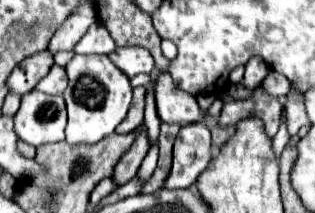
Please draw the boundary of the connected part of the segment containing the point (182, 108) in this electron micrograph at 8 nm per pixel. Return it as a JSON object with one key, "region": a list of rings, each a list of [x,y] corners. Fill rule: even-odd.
{"region":[[[168,72],[158,74],[154,96],[156,96],[156,110],[162,122],[168,122],[168,124],[176,122],[180,126],[186,126],[186,124],[204,120],[206,112],[200,110],[196,98],[184,90],[178,90],[172,84],[172,78]]]}

